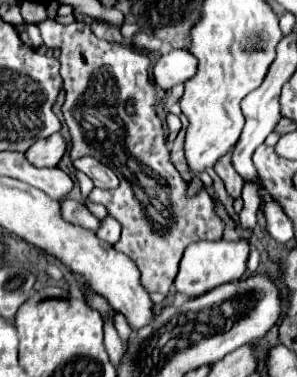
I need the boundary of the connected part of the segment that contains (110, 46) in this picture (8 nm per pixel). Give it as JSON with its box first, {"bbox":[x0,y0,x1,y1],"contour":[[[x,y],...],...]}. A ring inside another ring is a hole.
{"bbox":[36,18,224,296],"contour":[[[46,18],[36,26],[48,48],[56,48],[56,46],[62,48],[60,74],[64,78],[64,90],[66,90],[66,102],[62,106],[62,114],[72,136],[70,156],[96,156],[120,178],[120,186],[116,190],[94,187],[88,200],[106,206],[108,216],[116,218],[122,224],[122,236],[114,244],[114,248],[124,252],[130,260],[136,262],[142,274],[140,278],[142,286],[148,292],[160,292],[166,296],[178,274],[178,264],[186,246],[200,240],[220,240],[224,232],[224,222],[216,214],[214,200],[206,190],[202,190],[194,198],[186,196],[188,184],[182,180],[178,170],[170,164],[170,152],[164,140],[164,124],[156,110],[158,94],[150,78],[150,58],[144,50],[136,50],[132,44],[118,44],[118,42],[96,38],[84,20],[76,20],[72,24],[64,25]],[[128,98],[134,98],[136,102],[134,116],[126,114],[124,110],[124,104]]]}

